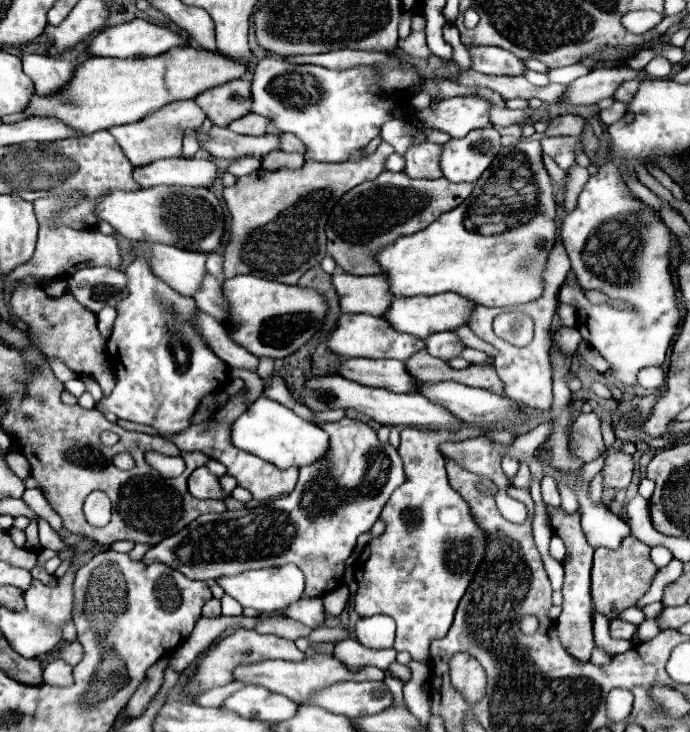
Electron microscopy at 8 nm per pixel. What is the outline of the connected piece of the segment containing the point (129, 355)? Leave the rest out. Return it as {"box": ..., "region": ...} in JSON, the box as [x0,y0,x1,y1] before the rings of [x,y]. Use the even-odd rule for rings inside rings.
{"box":[98,261,228,433],"region":[[[134,261],[126,267],[126,289],[128,295],[116,305],[116,319],[112,327],[112,335],[108,339],[108,361],[116,371],[116,387],[108,397],[102,397],[98,409],[102,413],[114,413],[118,419],[144,423],[160,429],[160,433],[178,433],[190,425],[190,417],[194,415],[202,395],[220,389],[228,381],[228,367],[224,361],[216,359],[214,353],[202,343],[198,333],[194,331],[190,319],[196,311],[192,297],[176,295],[168,285],[156,281],[146,261]],[[174,341],[178,341],[188,351],[188,367],[182,367],[174,357]]]}

